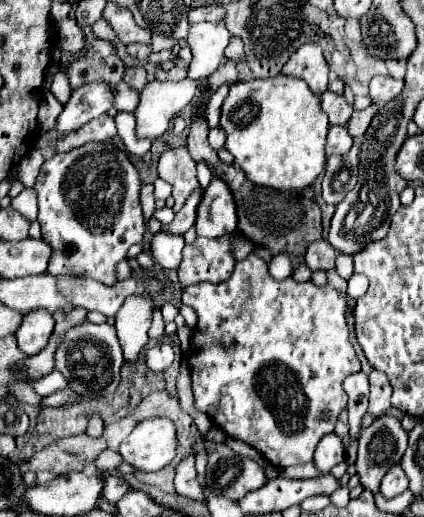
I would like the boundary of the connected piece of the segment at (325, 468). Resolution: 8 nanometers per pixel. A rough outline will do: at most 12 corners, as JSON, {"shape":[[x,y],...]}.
{"shape":[[334,433],[320,439],[314,465],[328,473],[344,461],[342,439]]}

